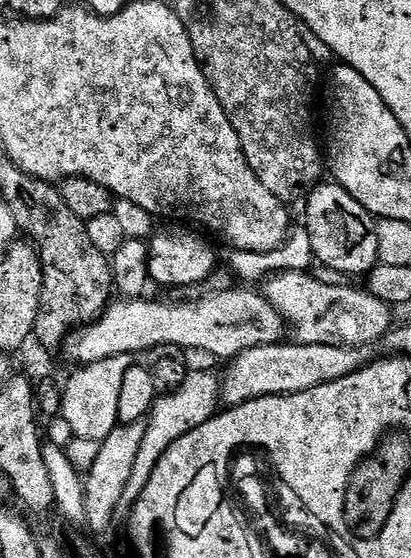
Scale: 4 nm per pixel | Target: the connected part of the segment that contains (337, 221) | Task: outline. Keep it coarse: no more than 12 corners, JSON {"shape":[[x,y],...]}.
{"shape":[[341,186],[308,191],[313,257],[337,274],[378,265],[370,215]]}

